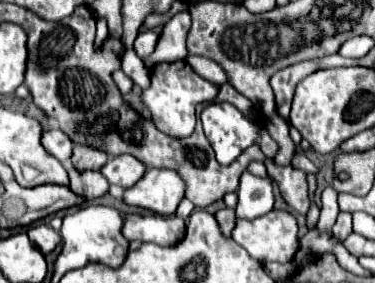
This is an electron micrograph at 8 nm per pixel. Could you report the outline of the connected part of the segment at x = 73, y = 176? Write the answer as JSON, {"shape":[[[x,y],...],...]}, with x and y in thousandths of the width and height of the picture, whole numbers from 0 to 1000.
{"shape":[[[184,590],[184,640],[189,640],[189,675],[200,689],[221,689],[232,710],[264,703],[275,689],[285,689],[291,675],[291,647],[285,633],[275,633],[275,618],[264,618],[264,604],[200,604],[195,590]]]}

